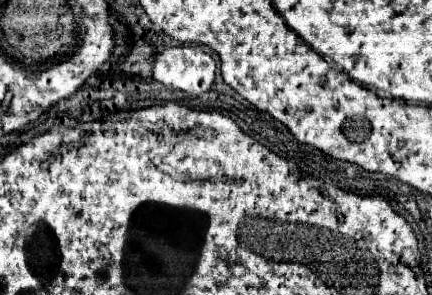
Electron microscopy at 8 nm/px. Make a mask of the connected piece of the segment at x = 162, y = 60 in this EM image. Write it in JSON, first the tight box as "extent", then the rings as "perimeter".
{"extent":[153,46,215,96],"perimeter":[[[177,46],[155,54],[153,78],[165,86],[199,96],[211,88],[215,68],[215,60],[203,48]]]}

